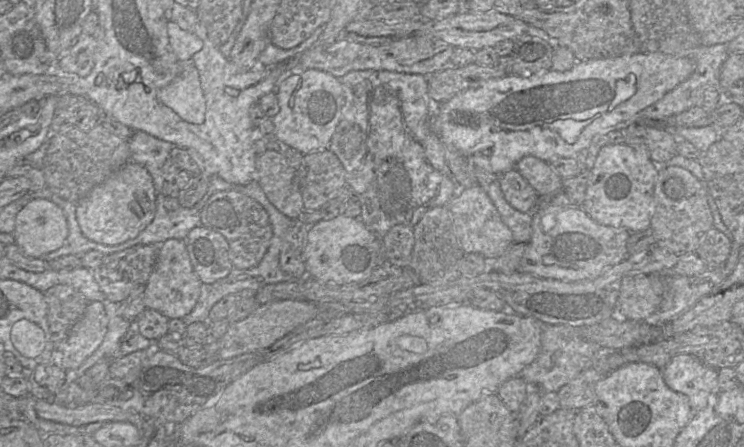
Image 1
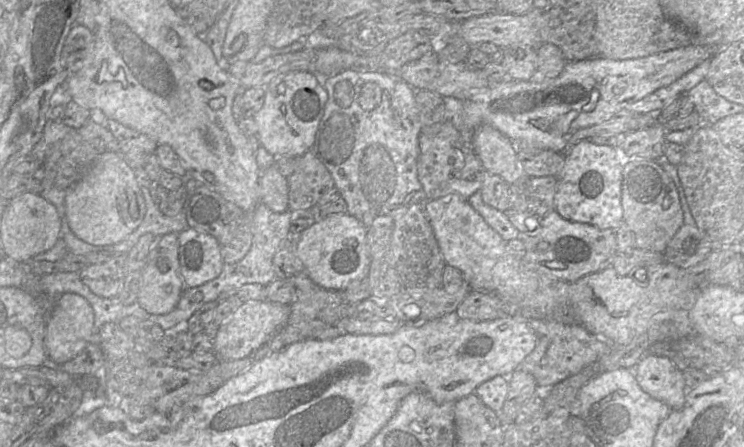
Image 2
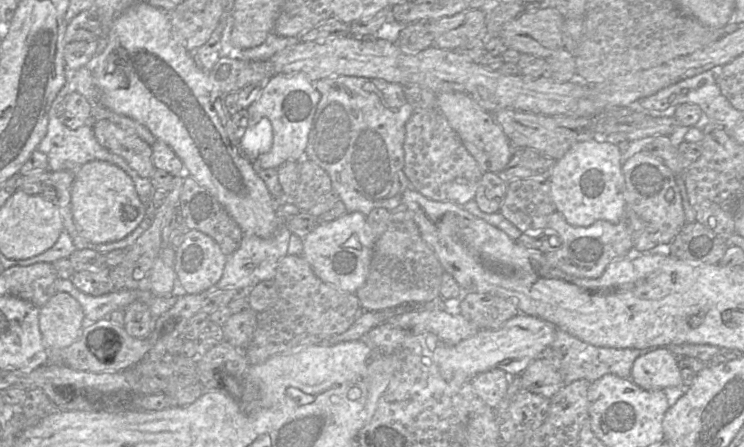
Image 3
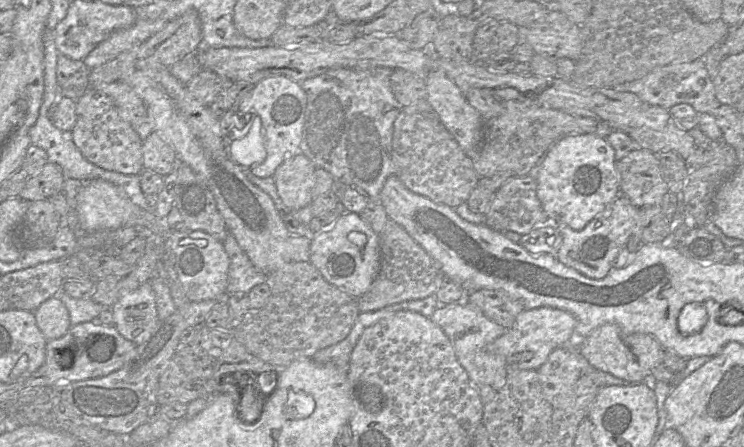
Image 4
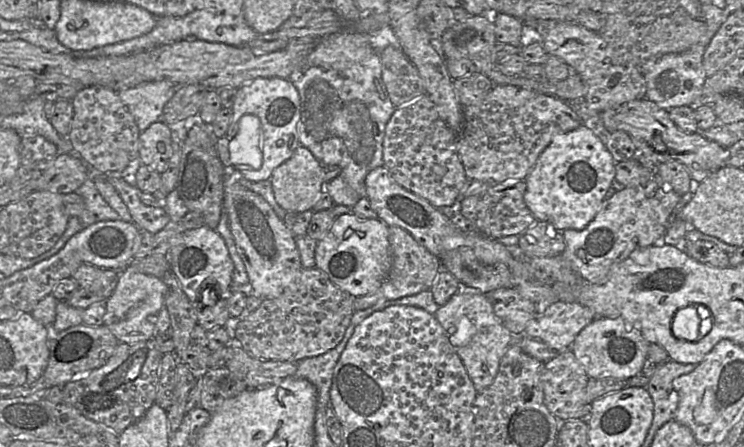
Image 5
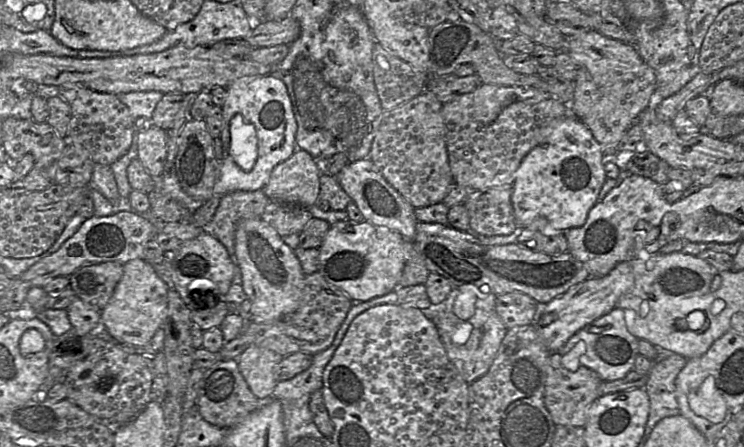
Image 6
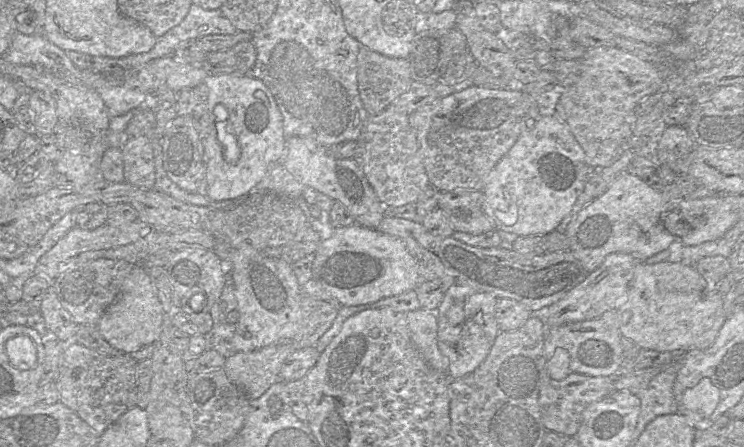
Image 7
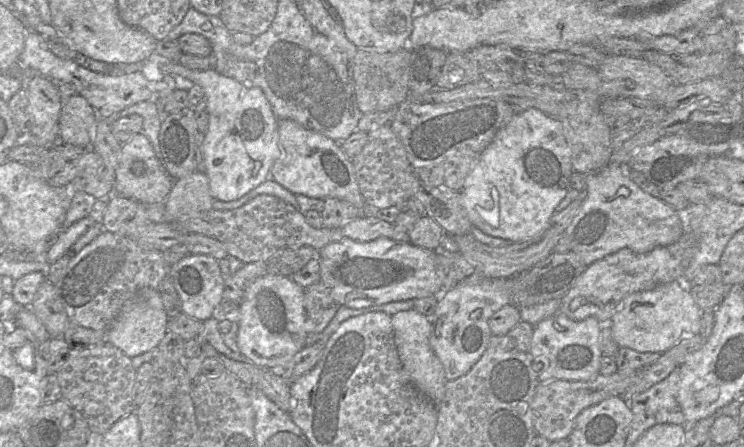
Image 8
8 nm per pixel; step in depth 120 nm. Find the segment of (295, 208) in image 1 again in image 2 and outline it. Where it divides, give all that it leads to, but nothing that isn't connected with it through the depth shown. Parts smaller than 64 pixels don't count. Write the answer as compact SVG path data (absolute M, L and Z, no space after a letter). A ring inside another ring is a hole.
M273 165L261 171L259 178L261 202L276 213L282 213L289 209L288 182Z

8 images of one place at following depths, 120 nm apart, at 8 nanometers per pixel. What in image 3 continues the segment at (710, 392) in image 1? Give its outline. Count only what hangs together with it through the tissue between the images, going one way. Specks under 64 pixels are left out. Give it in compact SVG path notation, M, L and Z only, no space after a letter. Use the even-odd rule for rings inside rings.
M668 348L648 349L634 361L631 380L646 390L682 387L682 377L676 357Z

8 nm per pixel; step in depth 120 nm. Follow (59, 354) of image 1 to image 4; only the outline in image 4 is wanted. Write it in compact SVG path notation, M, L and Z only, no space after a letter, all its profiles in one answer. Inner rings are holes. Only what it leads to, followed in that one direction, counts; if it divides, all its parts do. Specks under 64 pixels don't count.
M56 297L44 301L35 311L36 324L47 341L61 338L71 328L65 304Z

